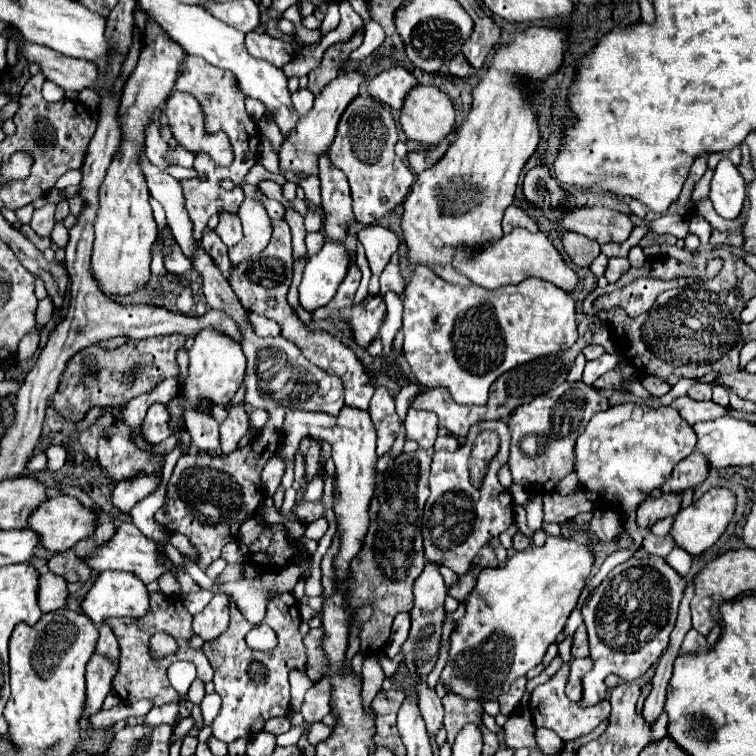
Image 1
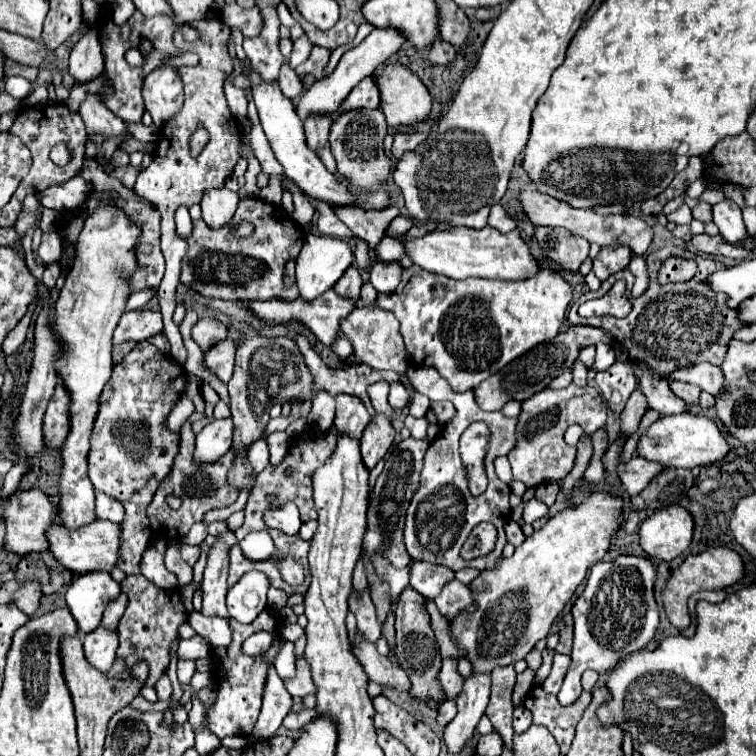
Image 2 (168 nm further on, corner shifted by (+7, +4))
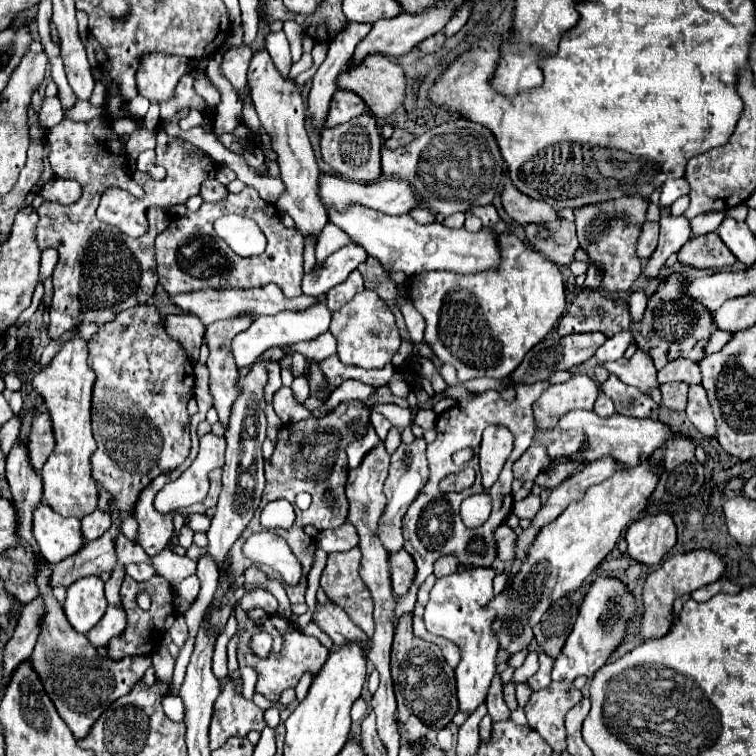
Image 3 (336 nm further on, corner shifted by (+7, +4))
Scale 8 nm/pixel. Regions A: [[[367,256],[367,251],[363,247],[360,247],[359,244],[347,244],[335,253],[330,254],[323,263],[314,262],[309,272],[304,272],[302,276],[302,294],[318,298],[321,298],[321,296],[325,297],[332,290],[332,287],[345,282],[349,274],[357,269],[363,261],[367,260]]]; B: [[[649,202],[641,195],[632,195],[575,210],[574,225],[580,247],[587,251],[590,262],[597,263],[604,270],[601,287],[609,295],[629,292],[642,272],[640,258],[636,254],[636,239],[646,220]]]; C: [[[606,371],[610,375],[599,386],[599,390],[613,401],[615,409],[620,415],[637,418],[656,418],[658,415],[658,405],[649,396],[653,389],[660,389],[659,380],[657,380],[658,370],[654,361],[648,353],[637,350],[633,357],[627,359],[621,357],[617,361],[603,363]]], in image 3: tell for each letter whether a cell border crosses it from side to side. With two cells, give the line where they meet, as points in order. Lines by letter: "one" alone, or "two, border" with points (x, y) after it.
A: one
B: one
C: two, border (610, 374), (615, 374), (624, 382), (636, 387), (648, 396)

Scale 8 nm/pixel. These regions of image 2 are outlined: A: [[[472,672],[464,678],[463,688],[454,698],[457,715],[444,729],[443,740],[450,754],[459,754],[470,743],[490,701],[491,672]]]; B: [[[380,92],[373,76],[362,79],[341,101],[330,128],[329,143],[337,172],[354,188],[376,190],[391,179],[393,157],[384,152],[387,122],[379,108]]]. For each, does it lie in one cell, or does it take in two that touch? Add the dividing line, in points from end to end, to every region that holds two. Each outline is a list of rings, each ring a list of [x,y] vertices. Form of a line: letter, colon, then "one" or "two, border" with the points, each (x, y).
A: one
B: two, border (378, 108), (354, 108), (337, 115)

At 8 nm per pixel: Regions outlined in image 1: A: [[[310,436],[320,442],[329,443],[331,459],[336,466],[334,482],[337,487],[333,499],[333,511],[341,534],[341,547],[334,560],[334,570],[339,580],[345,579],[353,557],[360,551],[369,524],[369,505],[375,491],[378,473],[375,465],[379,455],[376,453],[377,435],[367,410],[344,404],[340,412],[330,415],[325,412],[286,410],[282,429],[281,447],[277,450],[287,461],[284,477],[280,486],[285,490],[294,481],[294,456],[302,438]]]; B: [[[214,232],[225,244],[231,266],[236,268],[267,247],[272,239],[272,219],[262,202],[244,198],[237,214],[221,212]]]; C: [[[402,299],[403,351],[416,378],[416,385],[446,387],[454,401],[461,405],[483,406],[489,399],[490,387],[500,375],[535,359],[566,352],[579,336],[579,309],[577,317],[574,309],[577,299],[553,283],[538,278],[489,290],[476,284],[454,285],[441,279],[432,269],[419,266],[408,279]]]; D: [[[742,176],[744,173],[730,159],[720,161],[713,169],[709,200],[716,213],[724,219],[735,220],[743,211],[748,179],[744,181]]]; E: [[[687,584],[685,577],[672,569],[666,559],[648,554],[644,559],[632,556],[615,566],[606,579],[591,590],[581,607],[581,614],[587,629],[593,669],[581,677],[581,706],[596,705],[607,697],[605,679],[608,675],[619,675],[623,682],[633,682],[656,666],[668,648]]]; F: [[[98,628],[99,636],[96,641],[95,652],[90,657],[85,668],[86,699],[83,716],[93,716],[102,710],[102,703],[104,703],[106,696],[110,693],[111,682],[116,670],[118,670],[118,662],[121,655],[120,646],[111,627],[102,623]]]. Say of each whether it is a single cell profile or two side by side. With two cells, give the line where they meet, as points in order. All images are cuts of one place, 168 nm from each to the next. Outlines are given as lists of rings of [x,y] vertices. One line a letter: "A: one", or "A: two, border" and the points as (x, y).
A: one
B: two, border (237, 214), (242, 228), (242, 237), (234, 246), (227, 248)
C: one
D: one
E: one
F: two, border (95, 651), (97, 654), (105, 656), (111, 662), (117, 663)

